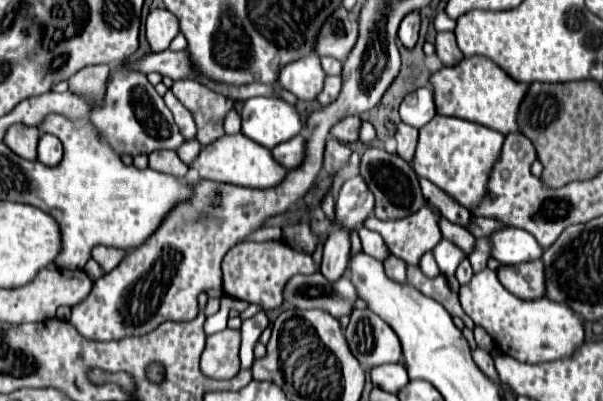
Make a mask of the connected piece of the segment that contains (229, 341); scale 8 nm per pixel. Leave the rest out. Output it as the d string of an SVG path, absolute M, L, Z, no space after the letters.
M227 328L207 338L200 358L200 368L215 380L229 380L240 370L240 330Z

